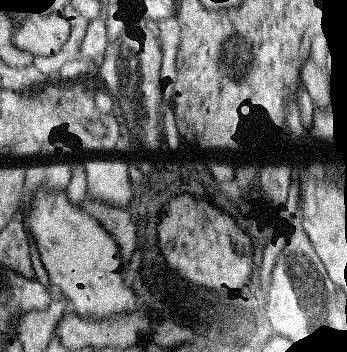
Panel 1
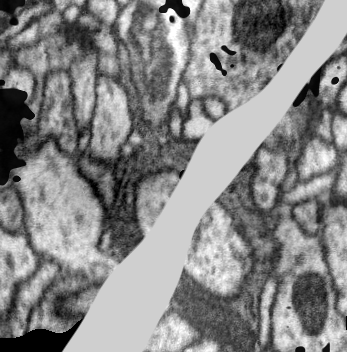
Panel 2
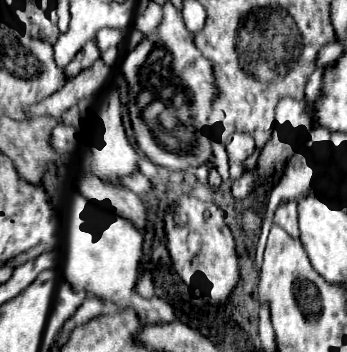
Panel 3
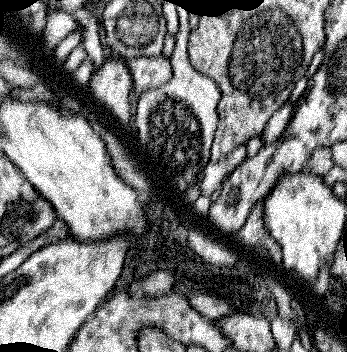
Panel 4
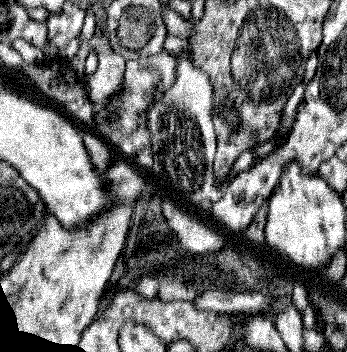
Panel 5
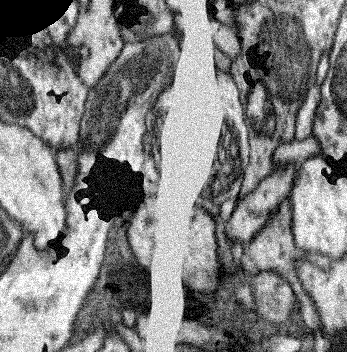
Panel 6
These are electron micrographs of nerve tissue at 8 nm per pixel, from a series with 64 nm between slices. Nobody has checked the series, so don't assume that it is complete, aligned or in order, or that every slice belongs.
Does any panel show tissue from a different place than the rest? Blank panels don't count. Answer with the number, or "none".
none

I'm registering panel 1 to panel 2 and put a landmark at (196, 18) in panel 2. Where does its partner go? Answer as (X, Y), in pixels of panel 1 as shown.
(174, 60)

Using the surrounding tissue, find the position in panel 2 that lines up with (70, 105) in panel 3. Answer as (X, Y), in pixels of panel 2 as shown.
(25, 51)

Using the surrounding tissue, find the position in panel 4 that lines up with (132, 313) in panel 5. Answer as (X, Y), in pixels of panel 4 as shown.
(144, 305)

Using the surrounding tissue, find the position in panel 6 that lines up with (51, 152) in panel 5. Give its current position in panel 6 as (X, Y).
(31, 181)

